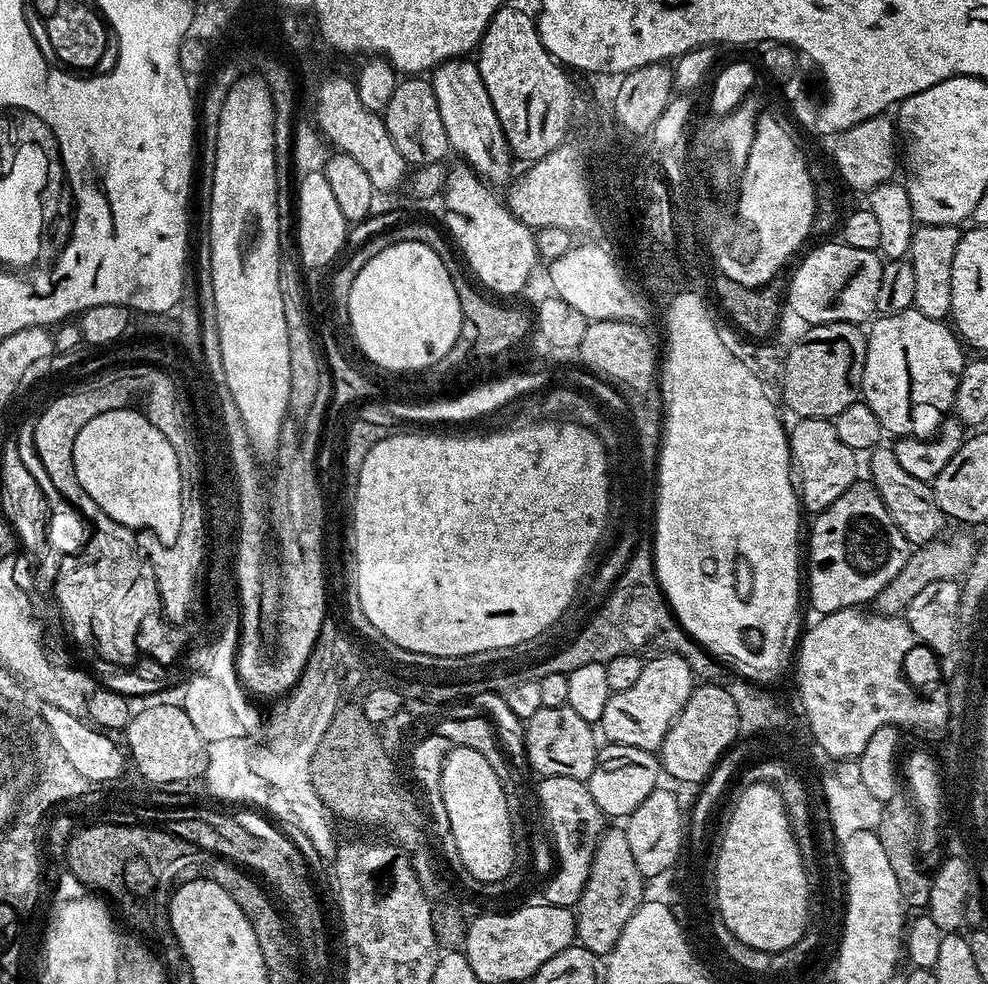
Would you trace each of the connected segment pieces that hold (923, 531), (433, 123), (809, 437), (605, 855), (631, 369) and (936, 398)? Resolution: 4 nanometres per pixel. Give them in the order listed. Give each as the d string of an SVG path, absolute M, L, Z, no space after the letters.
M877 446L870 453L870 459L872 459L870 482L878 490L886 510L890 510L890 518L894 518L898 530L902 530L909 545L929 544L945 531L944 524L946 525L945 514L932 493L932 485L922 478L914 478L914 474L906 474L906 470L898 466L895 451L891 447L884 447Z
M401 79L382 115L394 146L398 146L398 154L402 154L402 158L407 160L409 165L438 164L445 159L444 155L449 155L446 126L442 126L438 98L434 98L434 90L427 79Z
M800 419L798 426L788 433L788 454L792 462L798 499L805 513L819 514L824 512L834 502L838 502L838 498L842 498L842 494L846 494L846 490L850 490L850 486L855 484L858 479L858 473L856 473L858 453L850 446L846 446L846 442L842 442L842 438L838 438L838 430L832 420Z
M623 827L605 829L604 835L596 845L587 884L574 908L579 945L596 956L607 957L617 944L626 922L633 916L634 910L643 903L646 896L644 884L646 878L634 861L627 831Z
M593 320L582 338L578 355L585 369L615 382L621 389L647 393L658 376L658 348L645 325L631 320Z
M913 307L893 316L880 316L873 319L871 324L872 329L867 329L866 332L868 349L864 377L860 383L863 403L868 404L874 414L878 414L878 422L889 437L917 436L927 440L937 435L940 425L953 411L958 382L966 363L966 355L964 356L963 352L965 349L957 333L945 321L926 318L926 314L916 311Z

